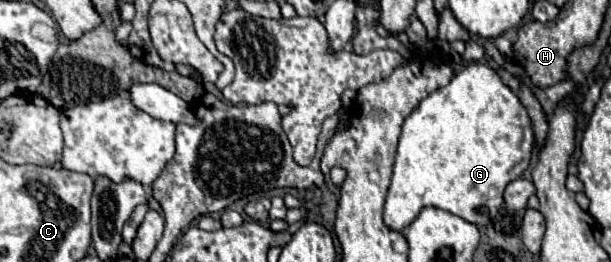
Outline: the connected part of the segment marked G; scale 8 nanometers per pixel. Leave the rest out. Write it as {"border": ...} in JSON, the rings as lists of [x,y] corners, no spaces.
{"border":[[[478,62],[466,64],[454,74],[448,86],[438,88],[430,94],[430,98],[424,98],[410,114],[410,120],[406,118],[402,124],[394,176],[384,206],[384,224],[390,230],[402,232],[416,220],[422,208],[434,206],[460,216],[470,224],[488,226],[502,206],[502,192],[508,182],[520,178],[528,168],[532,148],[532,122],[518,96],[506,84],[502,84],[500,76],[490,66]]]}

